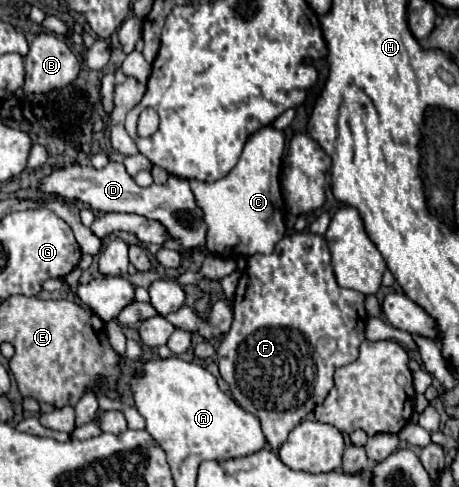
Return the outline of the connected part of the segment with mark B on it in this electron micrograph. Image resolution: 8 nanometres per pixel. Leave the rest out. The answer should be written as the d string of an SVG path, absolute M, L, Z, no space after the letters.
M40 33L30 43L30 51L24 57L26 79L24 91L44 93L56 87L66 87L76 79L80 63L76 55L52 33Z

